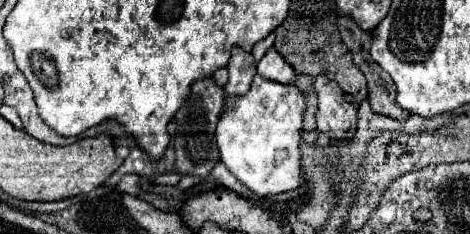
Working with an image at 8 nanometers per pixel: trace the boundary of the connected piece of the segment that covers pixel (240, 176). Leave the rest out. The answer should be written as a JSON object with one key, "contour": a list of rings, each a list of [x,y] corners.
{"contour":[[[256,75],[250,91],[238,97],[236,107],[232,111],[224,111],[220,117],[220,123],[216,127],[220,161],[238,181],[242,181],[260,197],[298,189],[300,185],[304,185],[300,165],[300,135],[304,111],[306,99],[296,85],[282,85]]]}

